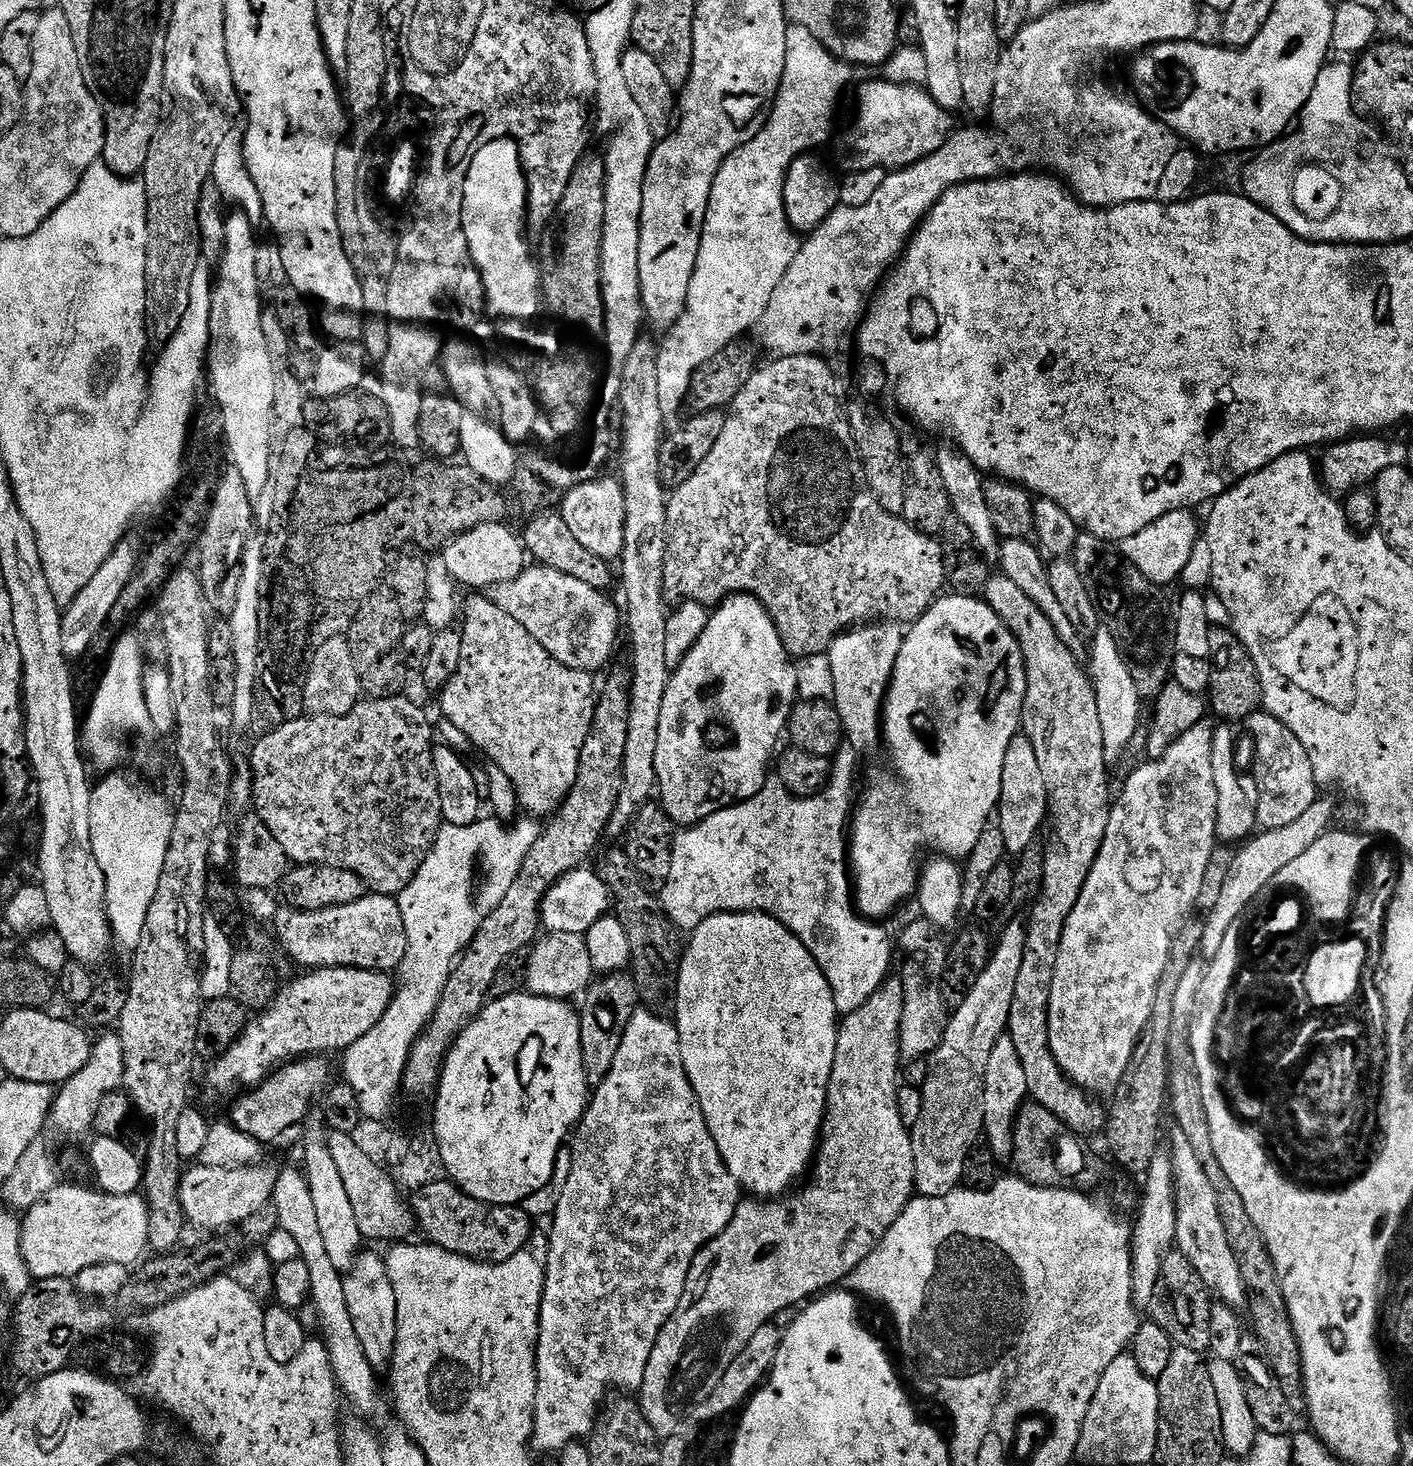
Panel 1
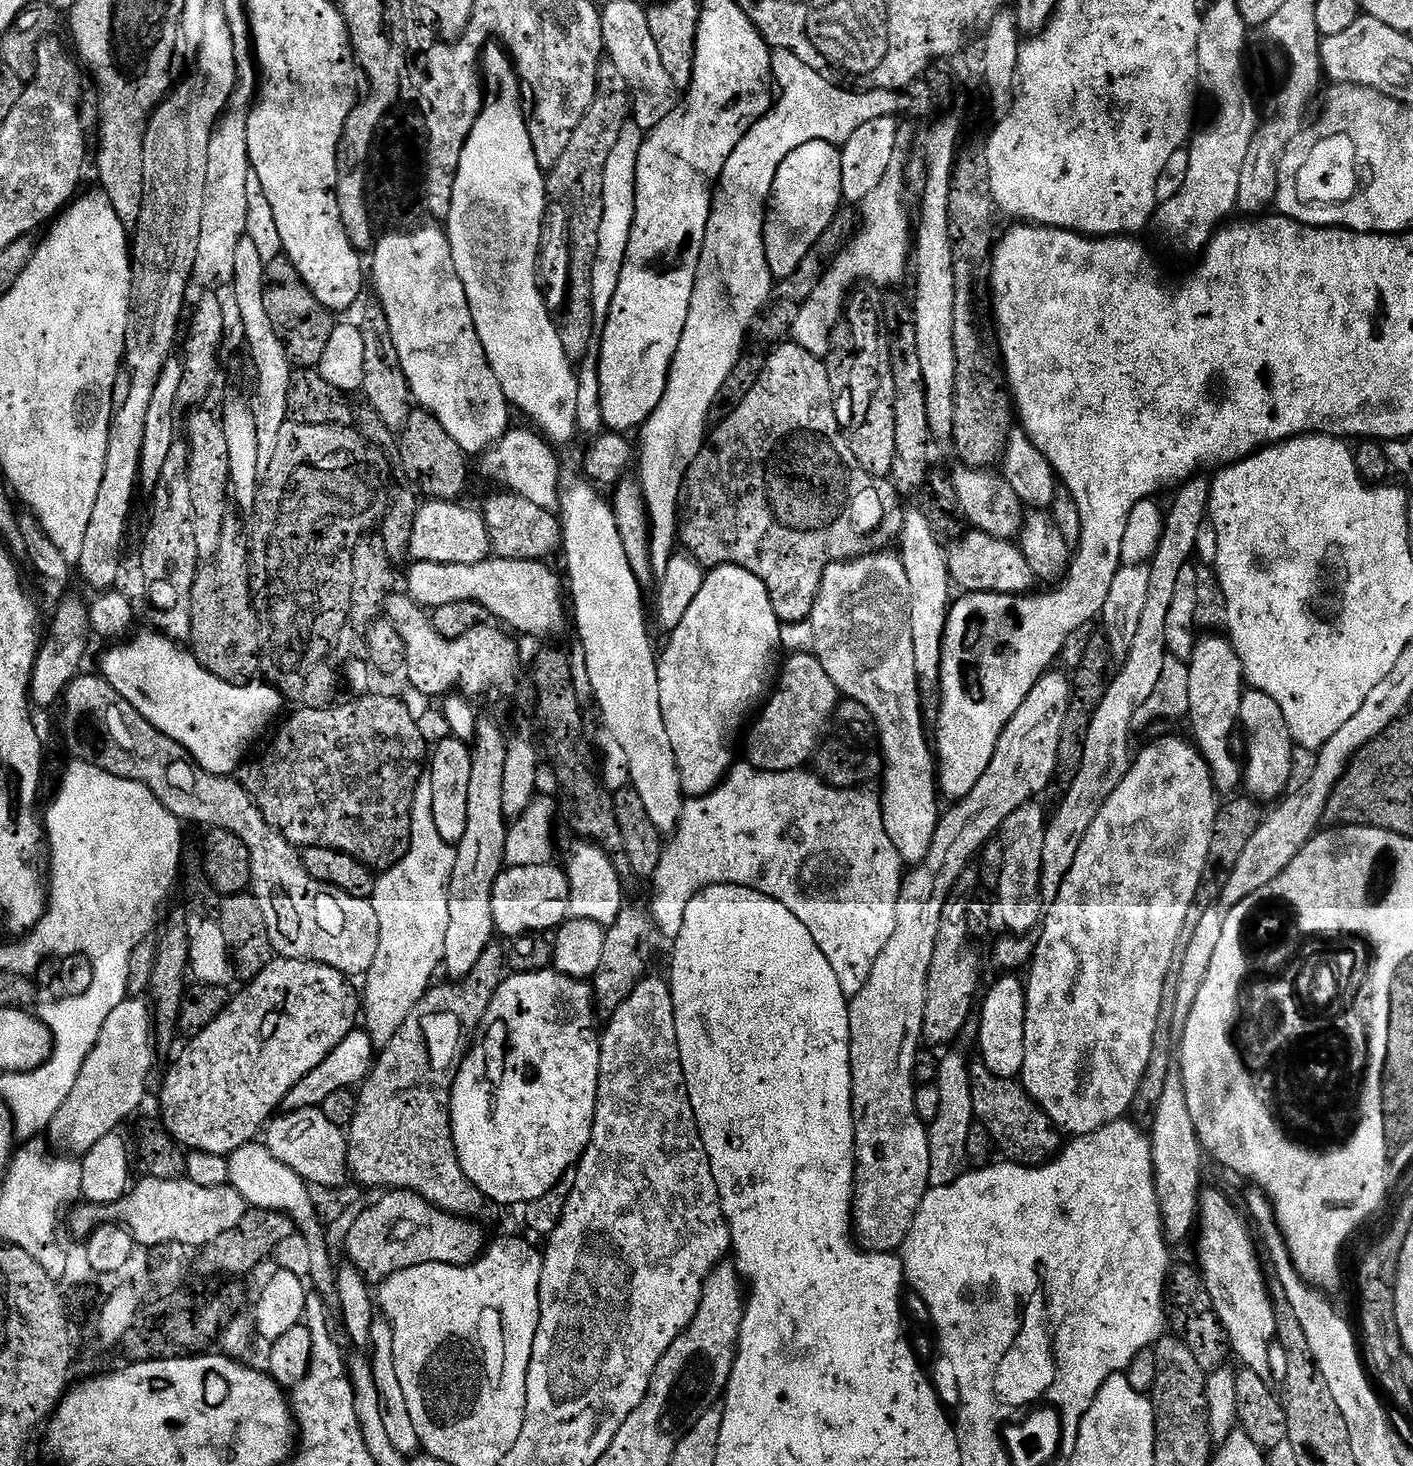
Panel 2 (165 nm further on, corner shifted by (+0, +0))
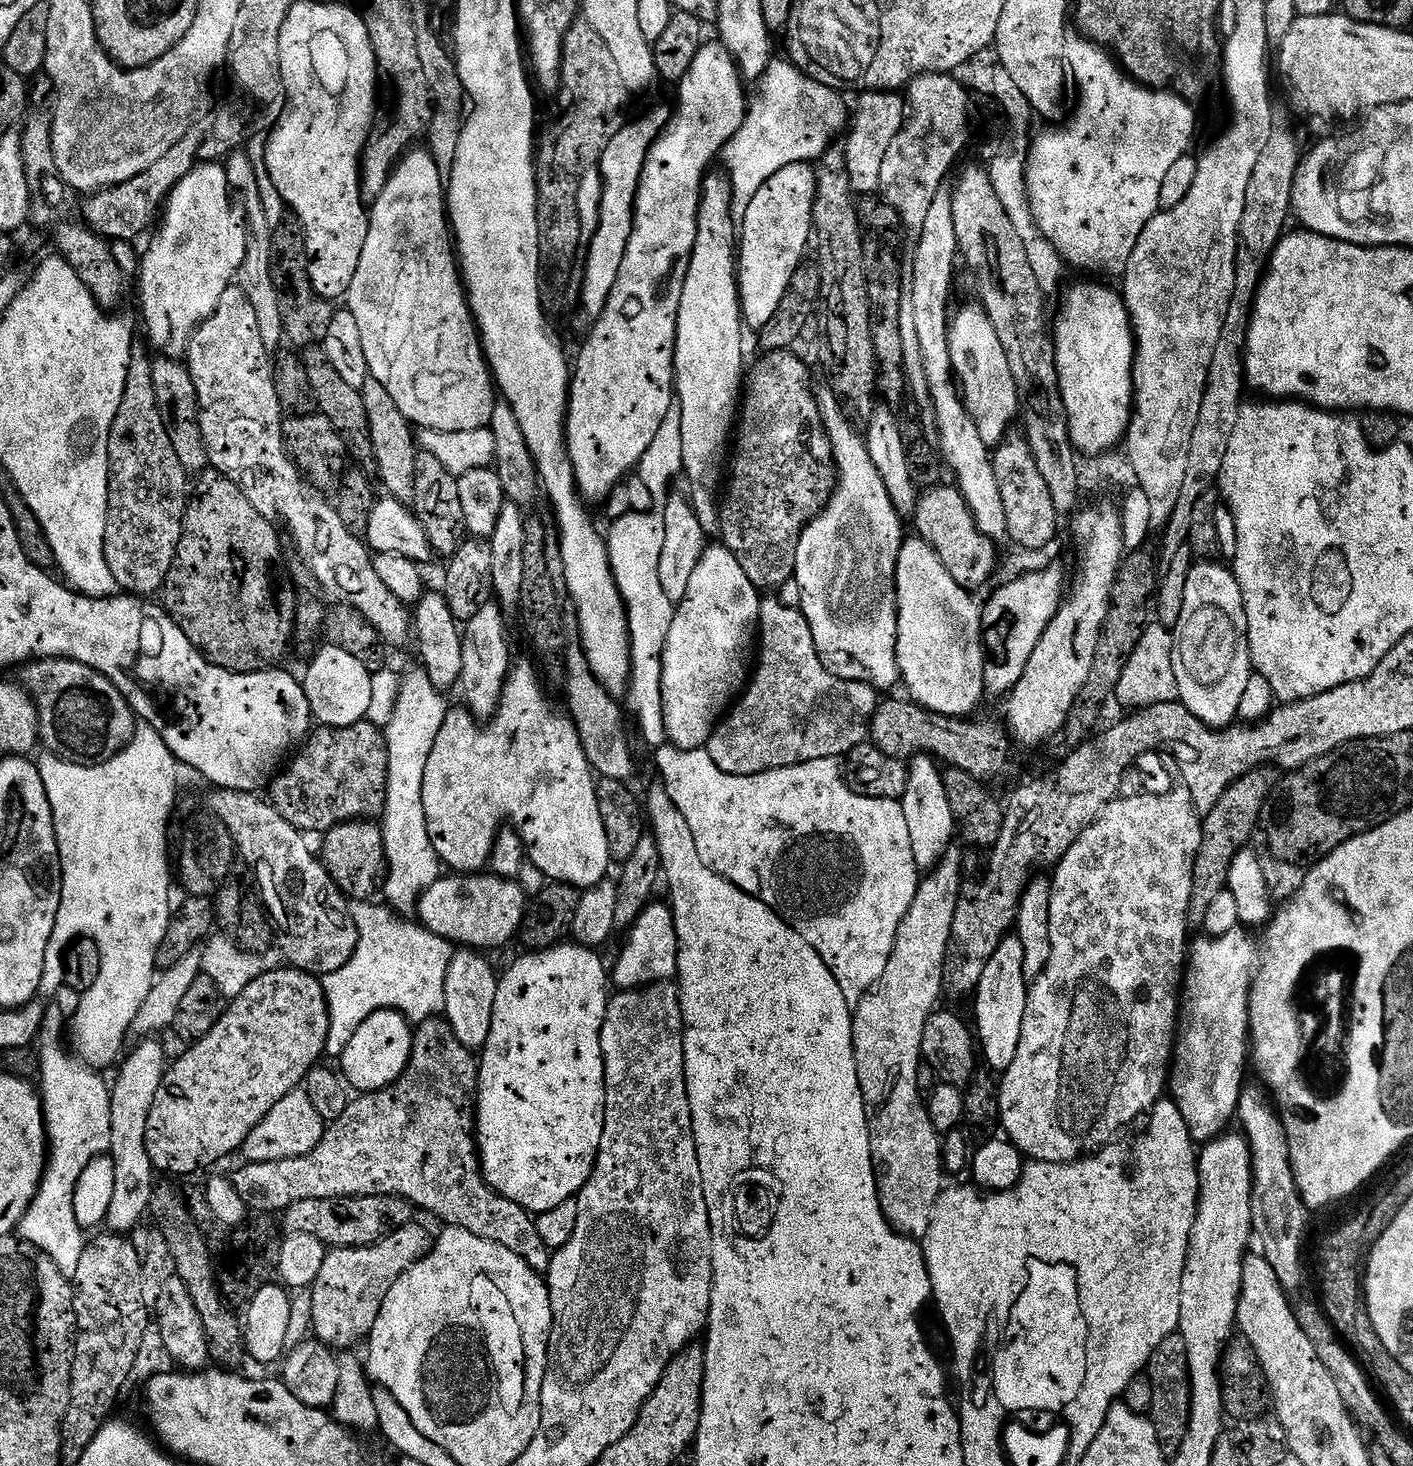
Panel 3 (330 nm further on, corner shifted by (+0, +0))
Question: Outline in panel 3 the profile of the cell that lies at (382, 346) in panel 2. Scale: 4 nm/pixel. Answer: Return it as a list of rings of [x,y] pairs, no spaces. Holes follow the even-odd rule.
[[[368,379],[360,389],[362,402],[366,402],[366,418],[370,422],[370,442],[374,452],[375,475],[380,475],[389,497],[399,500],[401,504],[411,505],[414,498],[414,478],[416,477],[417,445],[414,443],[414,428],[408,419],[398,410],[390,390],[382,382]]]

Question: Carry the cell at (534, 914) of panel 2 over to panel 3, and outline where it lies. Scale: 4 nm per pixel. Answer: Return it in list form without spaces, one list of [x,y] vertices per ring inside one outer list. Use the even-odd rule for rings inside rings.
[[[444,874],[425,892],[420,893],[414,912],[415,915],[420,915],[418,920],[423,927],[438,934],[443,940],[451,940],[453,945],[473,950],[500,948],[514,940],[519,933],[524,922],[524,913],[530,903],[529,897],[524,897],[524,892],[518,885],[516,880],[504,880],[491,874]]]

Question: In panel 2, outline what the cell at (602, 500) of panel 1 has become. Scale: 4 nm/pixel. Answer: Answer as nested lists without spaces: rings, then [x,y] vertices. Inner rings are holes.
[[[531,427],[515,428],[505,432],[504,437],[497,444],[493,444],[479,457],[480,472],[486,479],[501,484],[504,487],[501,489],[507,490],[511,495],[526,498],[534,502],[534,506],[555,509],[560,495],[562,471],[560,472],[555,454],[551,452],[553,449],[539,431]]]

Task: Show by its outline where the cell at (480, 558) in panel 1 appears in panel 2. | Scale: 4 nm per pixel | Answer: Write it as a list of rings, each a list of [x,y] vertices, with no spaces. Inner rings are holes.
[[[428,500],[421,503],[414,518],[414,530],[408,547],[411,559],[429,560],[439,564],[473,564],[489,559],[492,543],[479,511],[463,508],[463,503],[447,500]]]

